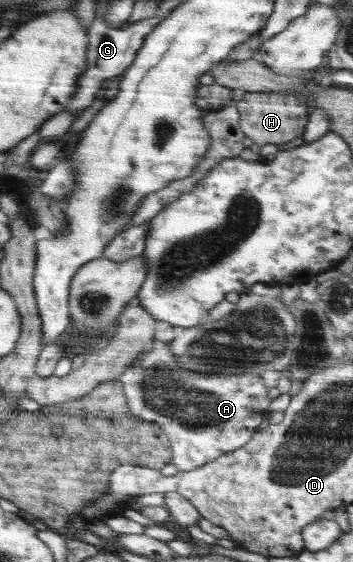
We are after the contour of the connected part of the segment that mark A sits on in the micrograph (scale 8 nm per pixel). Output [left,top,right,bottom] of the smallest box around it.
[119,341,272,472]

